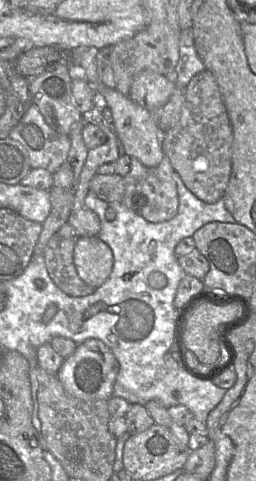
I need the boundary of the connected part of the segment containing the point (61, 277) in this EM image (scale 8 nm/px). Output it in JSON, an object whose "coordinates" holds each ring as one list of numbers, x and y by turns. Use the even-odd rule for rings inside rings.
{"coordinates":[[54,234,44,249,45,264,56,286,71,297,83,297,97,288,82,281,74,264,73,255,77,238,63,238]]}

